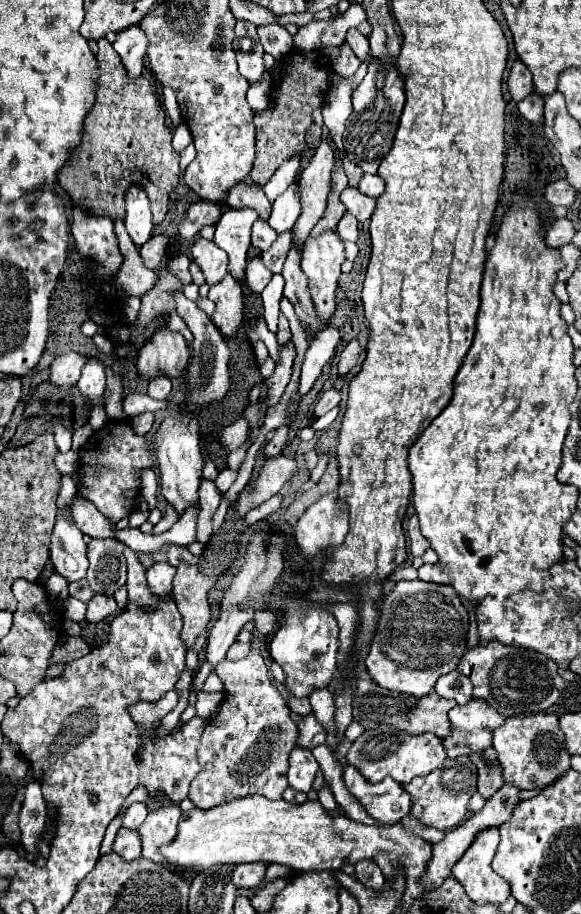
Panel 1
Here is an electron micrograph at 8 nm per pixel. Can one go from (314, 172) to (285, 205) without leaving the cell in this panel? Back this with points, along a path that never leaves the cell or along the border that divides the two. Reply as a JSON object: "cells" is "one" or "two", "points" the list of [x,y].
{"cells":"two","points":[[290,231],[293,228],[293,225],[296,224],[297,219],[301,214],[301,202],[299,199],[299,182],[297,180]]}

